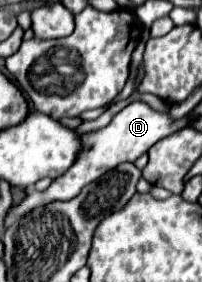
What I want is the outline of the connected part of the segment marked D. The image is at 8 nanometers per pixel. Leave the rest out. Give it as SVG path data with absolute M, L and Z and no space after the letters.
M138 100L130 102L126 108L122 108L112 118L112 122L106 128L102 128L98 132L84 134L84 154L80 154L76 164L64 176L56 178L46 192L36 192L36 190L30 192L24 198L24 202L20 202L22 214L34 210L36 206L54 202L54 200L70 200L70 198L74 198L84 186L88 186L90 182L94 182L100 176L104 176L106 170L116 168L120 162L136 162L144 152L150 150L152 144L156 144L160 138L166 138L168 134L172 134L174 130L184 128L184 126L186 126L186 118L182 118L178 122L172 122L170 114L156 112L146 102L138 102Z

